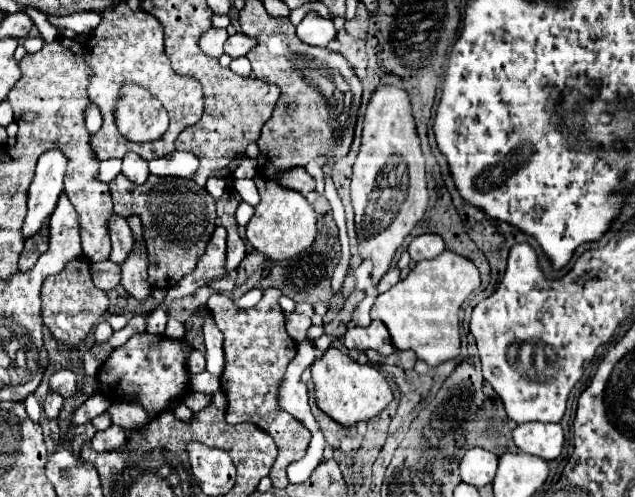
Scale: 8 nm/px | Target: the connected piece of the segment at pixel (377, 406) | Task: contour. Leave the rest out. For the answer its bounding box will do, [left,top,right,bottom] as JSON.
[311,347,393,425]

